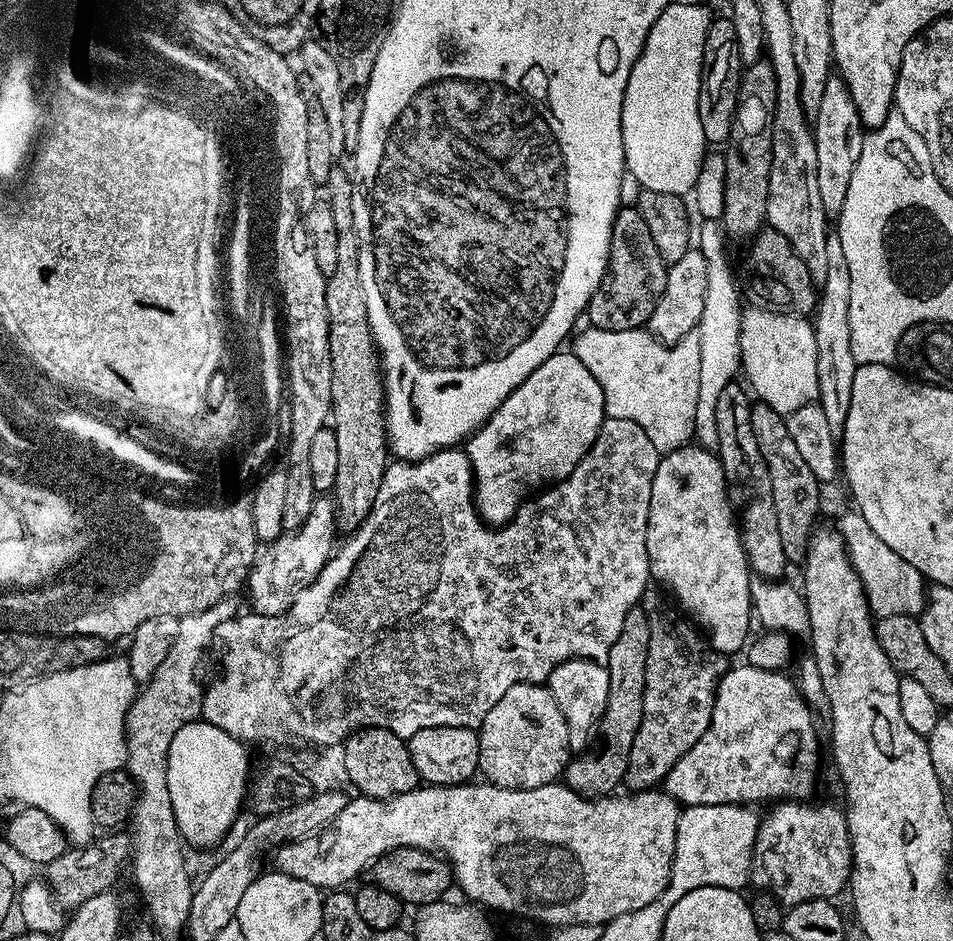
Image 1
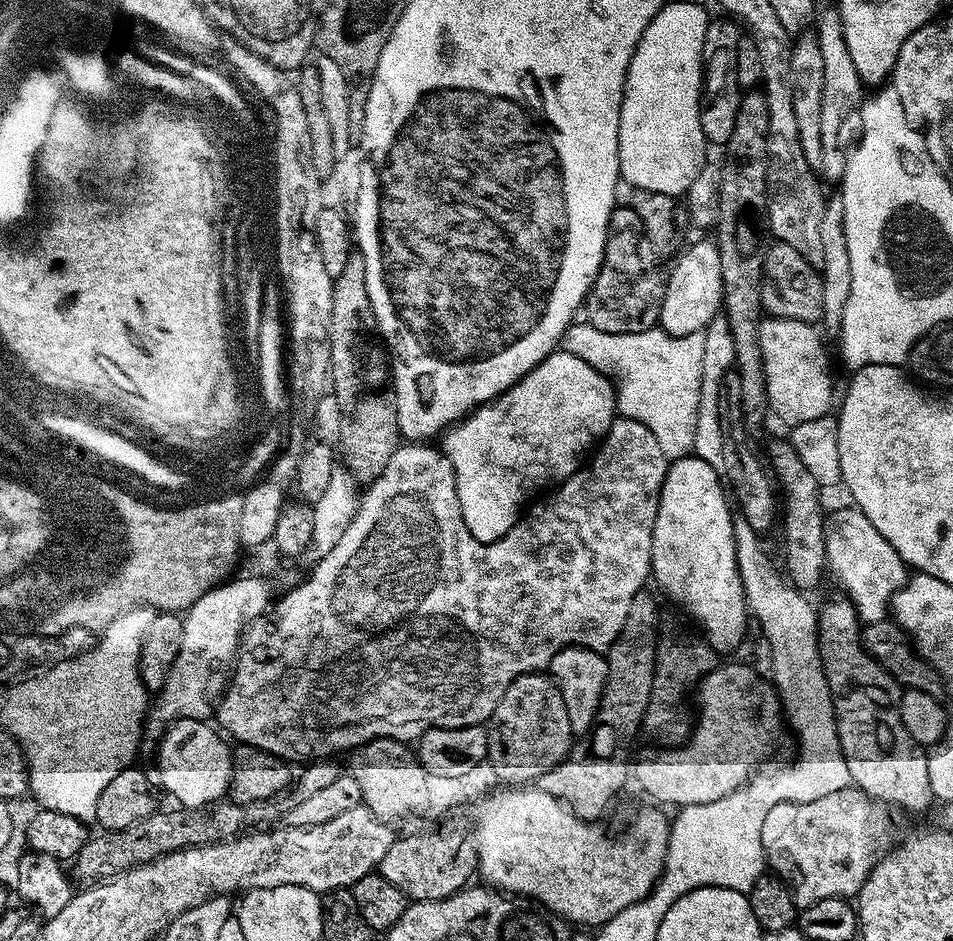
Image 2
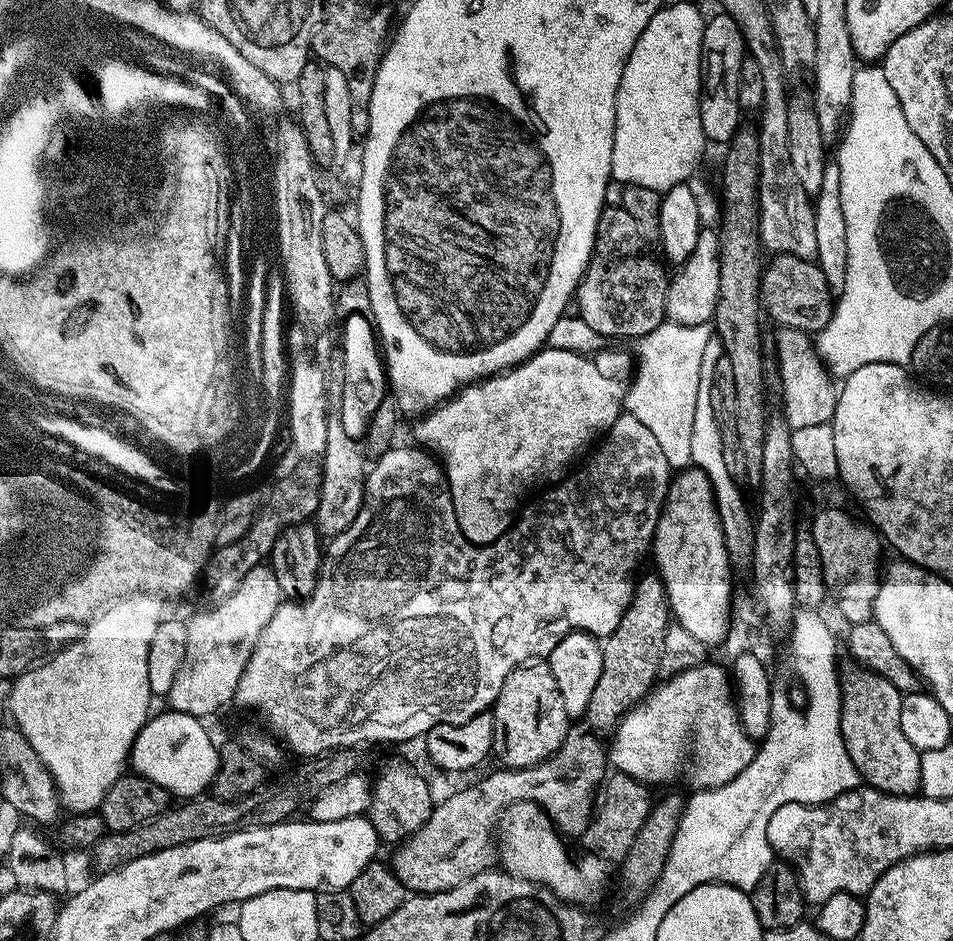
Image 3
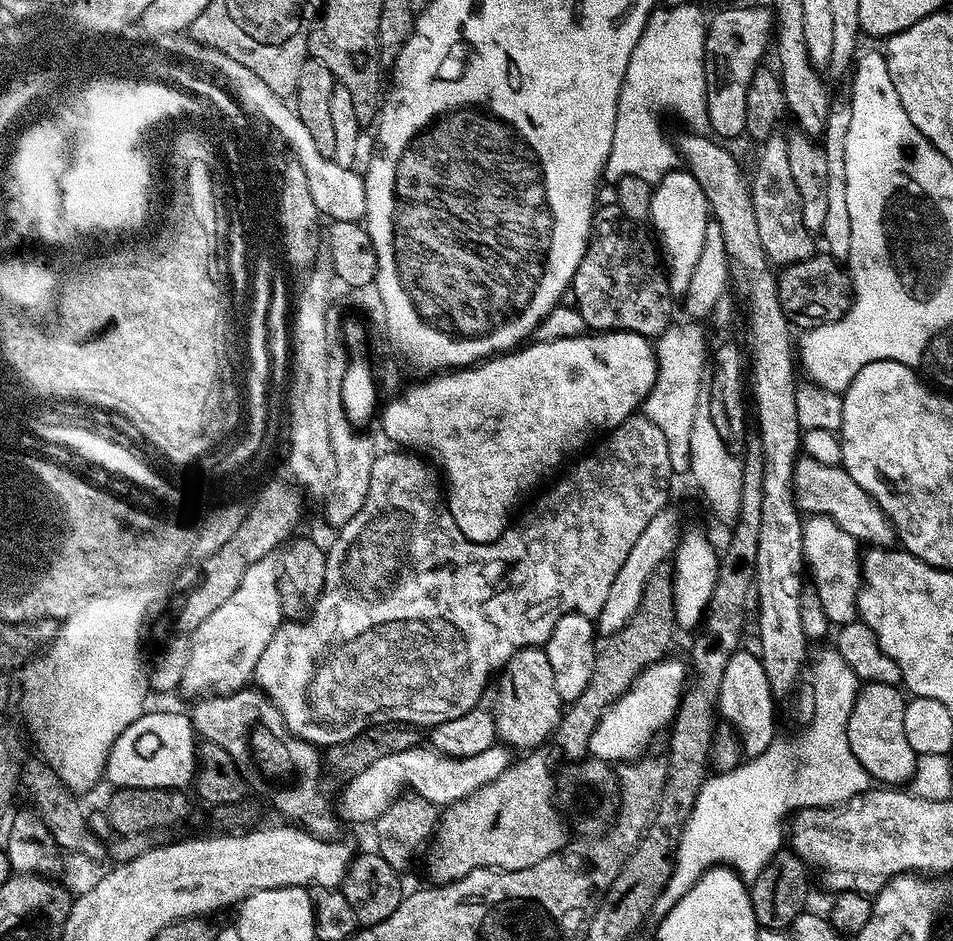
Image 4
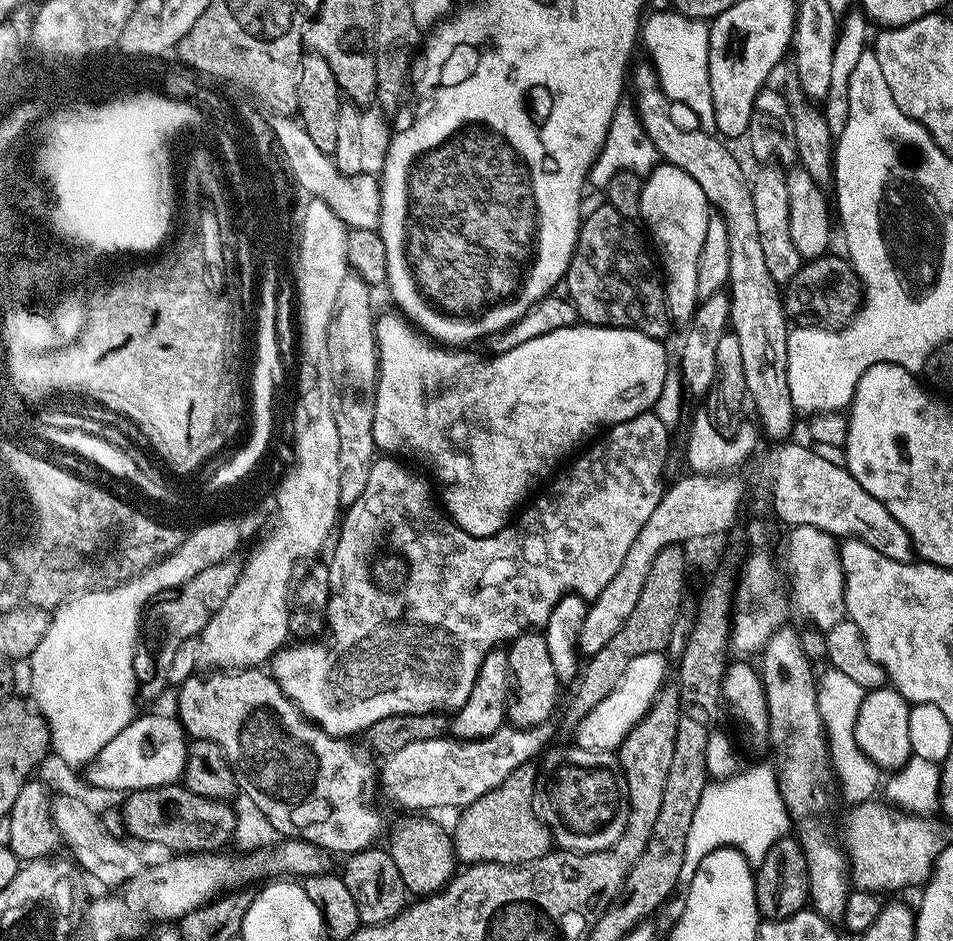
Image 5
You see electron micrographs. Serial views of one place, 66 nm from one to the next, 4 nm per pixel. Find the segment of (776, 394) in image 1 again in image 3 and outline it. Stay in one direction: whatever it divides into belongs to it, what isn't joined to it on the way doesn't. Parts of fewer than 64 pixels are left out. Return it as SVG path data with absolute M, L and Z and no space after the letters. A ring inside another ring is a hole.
M781 327L776 336L776 360L780 363L780 392L784 395L782 415L791 429L829 423L838 395L834 377L816 352L813 337L802 330Z

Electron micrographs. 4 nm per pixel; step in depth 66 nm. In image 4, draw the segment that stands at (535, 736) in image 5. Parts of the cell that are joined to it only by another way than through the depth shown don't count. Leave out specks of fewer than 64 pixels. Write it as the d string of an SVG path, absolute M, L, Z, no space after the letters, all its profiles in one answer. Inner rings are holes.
M499 742L492 744L490 750L482 750L482 754L470 754L466 758L447 756L431 746L417 746L402 750L402 754L389 754L387 758L366 766L366 770L345 783L348 785L340 796L340 804L338 800L339 819L349 820L352 824L371 825L394 801L400 799L405 790L426 798L431 804L451 806L455 800L465 800L474 794L474 790L486 786L486 782L494 782L494 778L498 778L513 759L513 753Z

